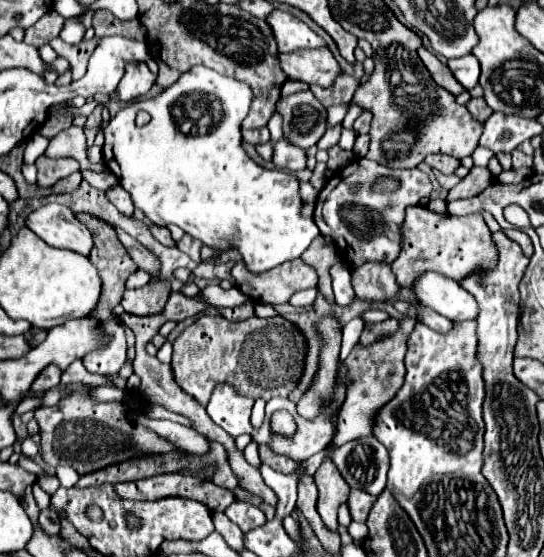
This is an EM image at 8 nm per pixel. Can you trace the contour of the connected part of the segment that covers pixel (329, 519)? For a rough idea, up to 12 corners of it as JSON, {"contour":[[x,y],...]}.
{"contour":[[325,458],[313,474],[323,524],[337,532],[337,508],[349,486]]}

